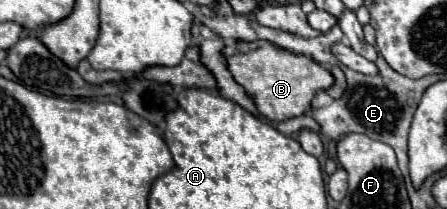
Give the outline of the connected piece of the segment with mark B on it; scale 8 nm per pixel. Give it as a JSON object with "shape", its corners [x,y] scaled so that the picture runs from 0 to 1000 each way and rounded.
{"shape":[[[602,191],[526,201],[499,239],[521,373],[570,469],[575,526],[606,584],[633,584],[678,555],[696,526],[696,478],[709,440],[736,431],[749,402],[745,354],[705,297],[696,268],[660,258],[606,211]]]}

